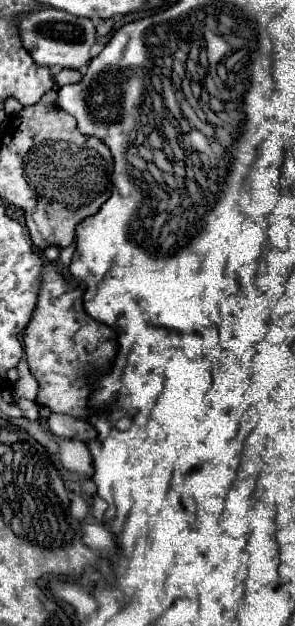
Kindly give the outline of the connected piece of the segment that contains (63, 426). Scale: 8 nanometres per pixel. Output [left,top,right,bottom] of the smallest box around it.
[47,413,95,441]

